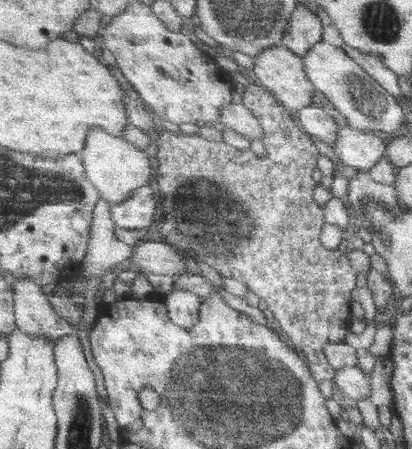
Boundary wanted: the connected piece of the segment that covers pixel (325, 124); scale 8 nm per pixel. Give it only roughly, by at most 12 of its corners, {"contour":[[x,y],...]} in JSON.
{"contour":[[311,104],[295,114],[305,132],[332,146],[340,127]]}

